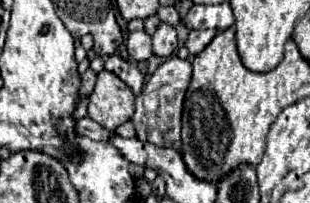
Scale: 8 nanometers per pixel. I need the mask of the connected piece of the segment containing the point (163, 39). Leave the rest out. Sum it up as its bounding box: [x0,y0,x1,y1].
[152,24,178,58]

